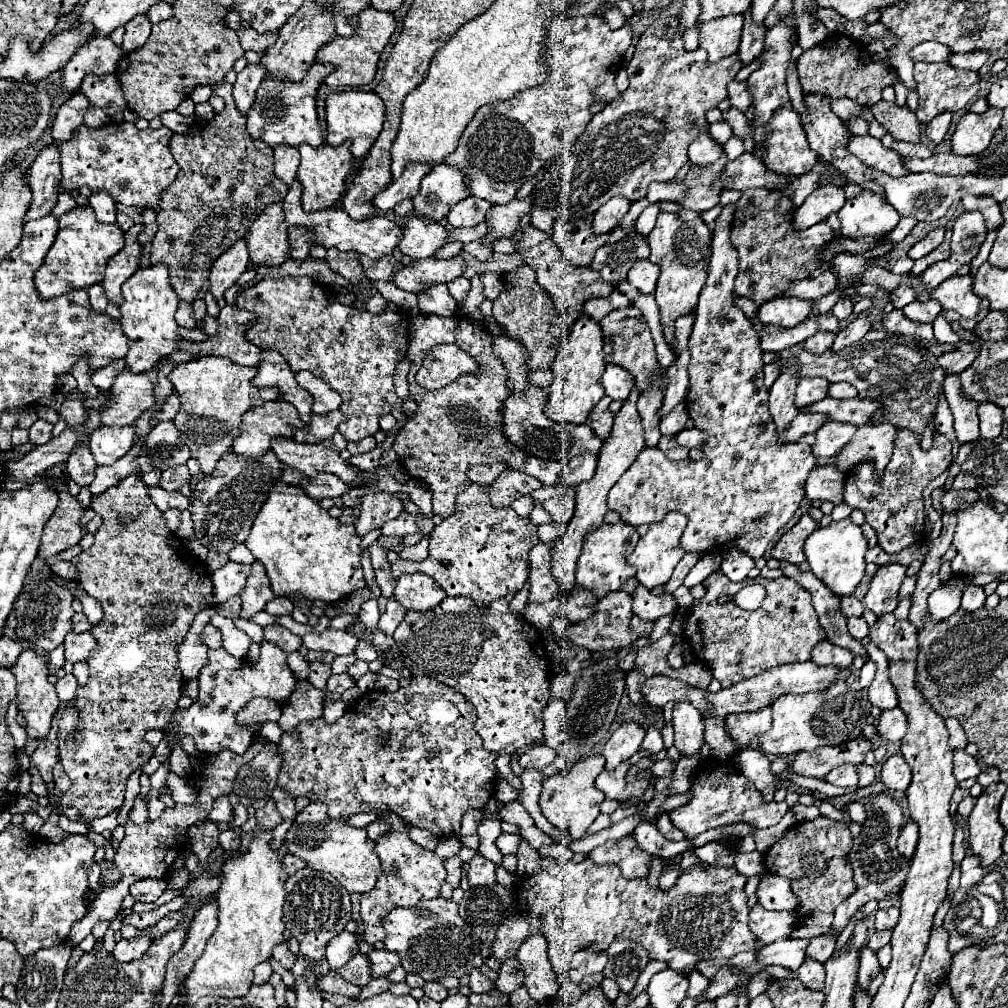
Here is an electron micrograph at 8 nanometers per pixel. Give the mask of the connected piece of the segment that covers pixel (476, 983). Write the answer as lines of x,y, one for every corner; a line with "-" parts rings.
473,969
471,971
471,985
469,985
469,989
473,991
473,993
489,993
495,985
493,985
493,981
489,981
481,971
477,971
477,969

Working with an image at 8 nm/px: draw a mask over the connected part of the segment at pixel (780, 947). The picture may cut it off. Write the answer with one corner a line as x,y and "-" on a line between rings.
783,937
777,939
769,945
763,945
757,951
755,963
749,967
733,967
735,973
745,973
745,975
755,975
761,969
769,965
781,965
789,969
799,969
801,961
805,959
805,949
807,949
809,939
793,939
793,937

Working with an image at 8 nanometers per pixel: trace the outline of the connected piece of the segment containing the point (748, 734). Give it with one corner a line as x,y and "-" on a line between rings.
763,709
759,713
727,715
725,719
725,729
729,729
729,737
733,737
737,753
747,749
753,743
753,739
757,739
761,733
769,731
769,725
771,725
769,709

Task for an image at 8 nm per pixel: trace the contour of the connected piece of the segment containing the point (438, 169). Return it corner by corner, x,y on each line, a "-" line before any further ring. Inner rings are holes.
435,165
431,173
421,181
419,193
413,197
415,211
431,221
447,217
449,209
469,195
465,173
451,165

